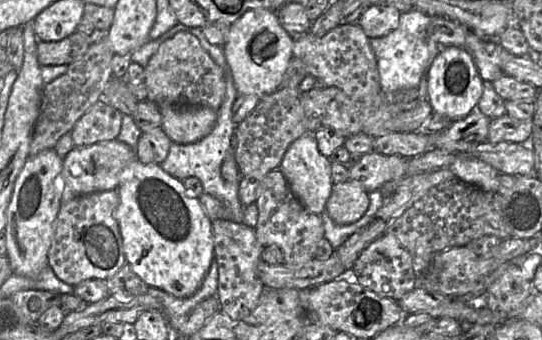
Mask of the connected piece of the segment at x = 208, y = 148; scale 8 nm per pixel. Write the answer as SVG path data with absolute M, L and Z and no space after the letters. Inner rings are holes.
M178 23L169 31L161 35L159 38L148 41L142 47L132 52L131 59L133 62L141 65L142 67L145 67L148 64L152 55L156 53L159 46L165 40L171 38L174 34L181 31L189 32L194 35L199 40L201 46L214 60L214 62L219 67L221 67L226 83L226 92L224 99L217 111L217 119L212 131L207 136L194 143L179 144L172 142L166 159L159 165L165 172L180 180L184 180L187 177L198 178L202 183L204 192L216 197L225 207L226 216L228 218L222 219L230 219L234 222L242 223L242 213L245 206L241 204L238 197L239 181L227 182L222 178L220 174L220 166L224 158L227 155L233 153L232 141L234 130L237 124L235 124L232 120L231 108L235 99L238 96L238 92L234 85L231 69L224 55L223 47L210 44L204 36L202 28L187 27L181 23Z

